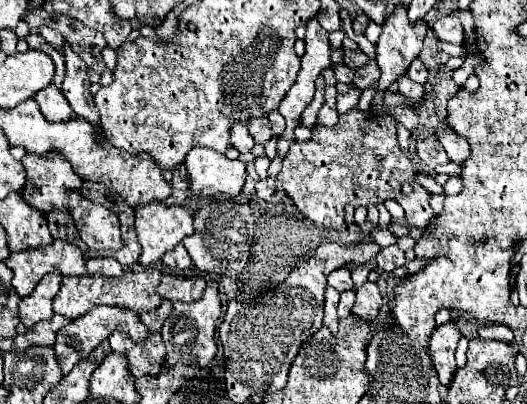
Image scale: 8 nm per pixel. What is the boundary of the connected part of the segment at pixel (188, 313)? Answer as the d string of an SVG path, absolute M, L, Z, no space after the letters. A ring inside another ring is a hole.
M208 281L202 299L192 301L192 303L182 303L182 301L174 301L172 311L166 319L166 323L162 325L162 337L166 343L166 365L172 367L176 363L200 363L200 367L206 367L214 355L216 355L216 323L220 319L220 291L218 291L218 283L216 281Z

